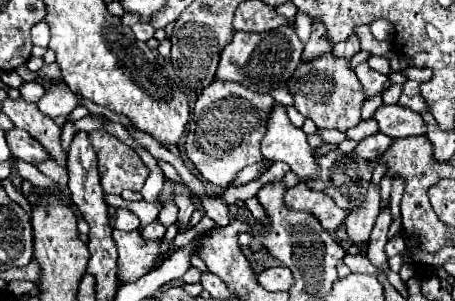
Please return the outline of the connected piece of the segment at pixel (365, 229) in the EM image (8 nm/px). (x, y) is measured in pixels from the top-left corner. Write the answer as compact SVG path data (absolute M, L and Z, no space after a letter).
M370 186L366 200L362 204L360 210L350 212L350 216L346 218L346 232L352 238L352 244L356 248L360 248L360 254L366 256L368 252L368 240L376 222L376 216L380 214L380 194L378 194L378 186Z

